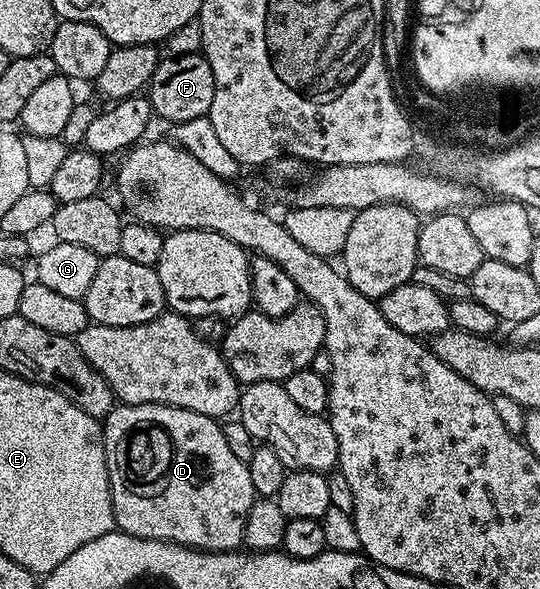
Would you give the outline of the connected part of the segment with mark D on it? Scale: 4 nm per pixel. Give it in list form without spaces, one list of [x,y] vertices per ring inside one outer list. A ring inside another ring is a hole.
[[[124,403],[116,405],[109,412],[107,418],[102,420],[103,444],[105,445],[105,457],[107,458],[107,472],[111,482],[111,500],[113,501],[113,517],[115,526],[120,531],[133,537],[142,539],[156,539],[166,543],[179,543],[182,547],[193,547],[196,551],[238,551],[243,547],[243,534],[245,533],[245,521],[249,517],[249,509],[257,498],[253,489],[253,481],[249,477],[249,469],[245,463],[237,461],[233,457],[229,445],[225,442],[225,433],[222,426],[216,420],[201,413],[193,413],[189,409],[170,407],[160,403]]]

